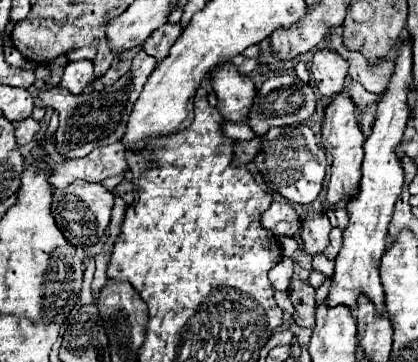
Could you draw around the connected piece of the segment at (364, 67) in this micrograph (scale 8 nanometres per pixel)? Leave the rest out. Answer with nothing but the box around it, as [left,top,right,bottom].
[330,35,394,93]

